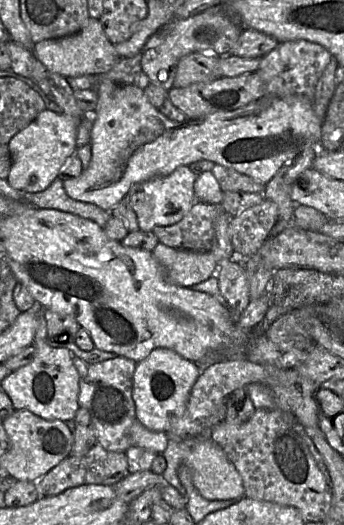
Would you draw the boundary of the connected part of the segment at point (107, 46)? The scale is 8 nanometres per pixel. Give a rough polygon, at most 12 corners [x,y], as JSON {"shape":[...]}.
{"shape":[[93,17],[32,53],[65,78],[100,76],[120,58]]}

